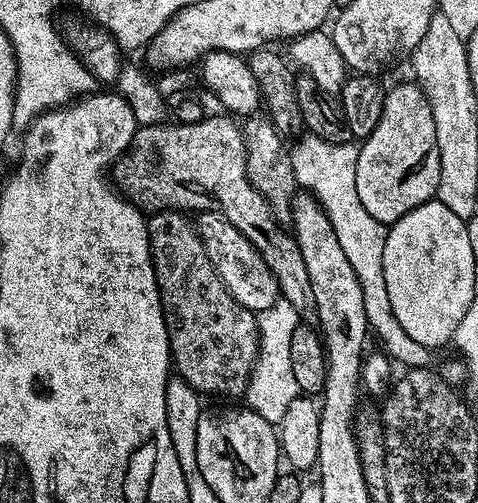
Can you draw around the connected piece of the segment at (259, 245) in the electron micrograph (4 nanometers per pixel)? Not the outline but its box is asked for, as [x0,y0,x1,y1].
[112,115,317,322]

